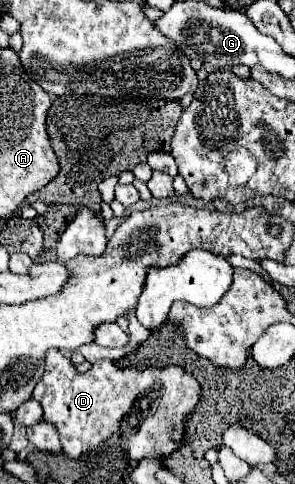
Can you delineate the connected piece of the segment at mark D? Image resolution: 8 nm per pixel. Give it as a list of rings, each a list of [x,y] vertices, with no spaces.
[[[49,350],[45,364],[47,364],[45,372],[33,390],[33,398],[43,406],[43,418],[57,426],[63,452],[69,458],[79,458],[83,452],[89,452],[97,444],[105,442],[113,432],[119,430],[121,420],[127,416],[127,418],[135,418],[135,422],[137,422],[135,432],[129,436],[131,458],[133,460],[143,460],[143,458],[163,460],[167,454],[171,454],[173,450],[177,450],[183,444],[187,414],[195,410],[195,406],[201,398],[201,386],[193,378],[193,374],[189,374],[187,370],[183,370],[181,366],[175,366],[175,364],[139,370],[133,366],[121,368],[109,360],[97,360],[95,364],[91,364],[91,368],[87,372],[81,374],[81,372],[73,370],[73,362],[67,356],[63,356],[59,350]]]

